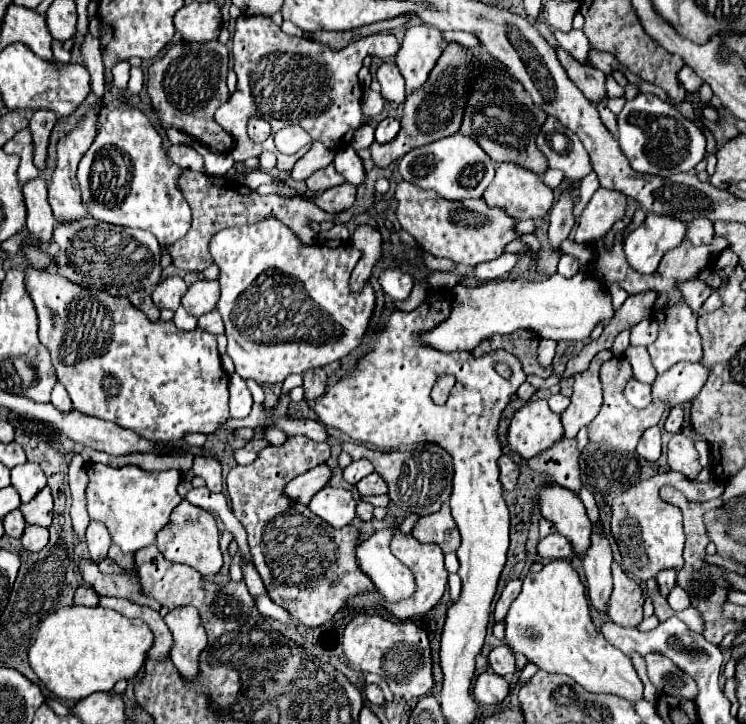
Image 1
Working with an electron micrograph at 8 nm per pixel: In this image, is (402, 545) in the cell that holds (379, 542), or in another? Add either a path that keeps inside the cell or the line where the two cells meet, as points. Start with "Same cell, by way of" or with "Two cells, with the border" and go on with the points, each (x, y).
Two cells, with the border (382, 598), (392, 603), (400, 602), (401, 600), (412, 598), (416, 590), (416, 580), (413, 571), (391, 552), (390, 545), (394, 536), (393, 526)

